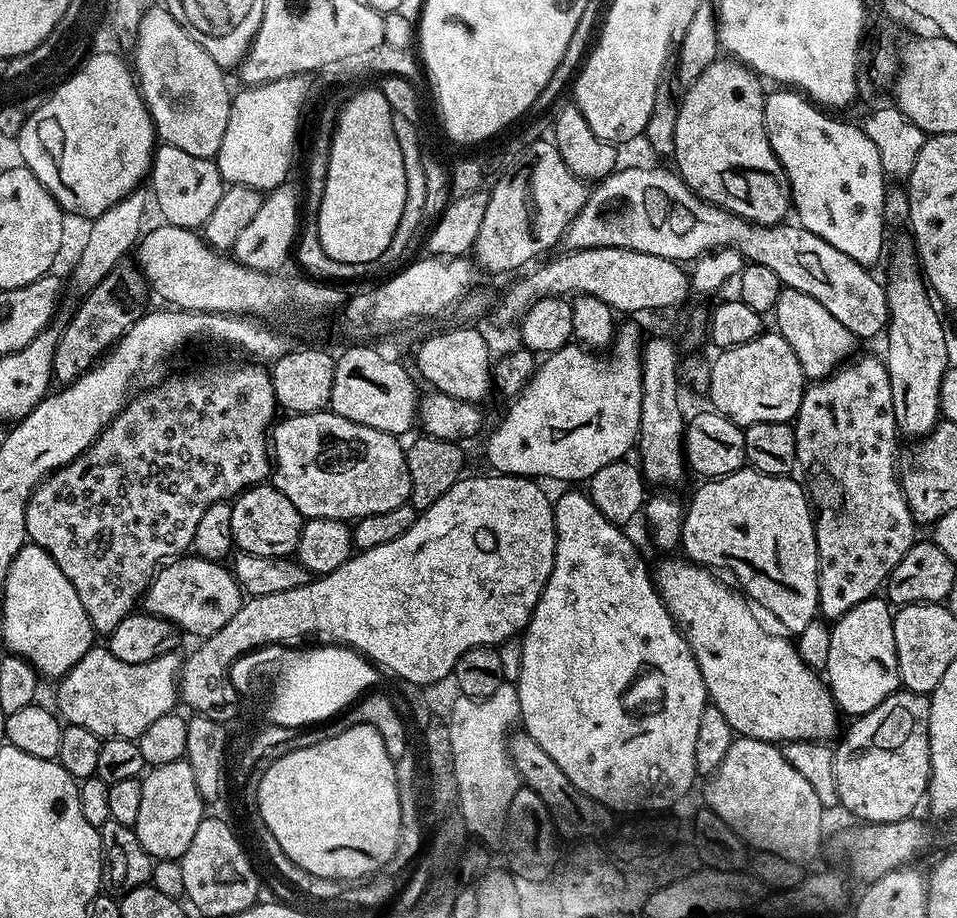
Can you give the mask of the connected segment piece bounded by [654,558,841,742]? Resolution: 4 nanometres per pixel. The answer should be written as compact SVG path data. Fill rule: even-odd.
M687 558L679 559L664 560L657 568L655 565L656 589L660 591L668 612L680 625L688 645L692 647L709 701L715 708L722 710L722 714L726 714L726 722L730 722L733 733L773 742L831 741L831 736L837 735L836 727L839 726L841 717L825 677L800 657L797 645L792 640L788 641L787 635L775 636L774 633L767 632L756 621L756 616L752 613L753 605L735 587L727 588L716 577L719 575L703 564L694 564Z

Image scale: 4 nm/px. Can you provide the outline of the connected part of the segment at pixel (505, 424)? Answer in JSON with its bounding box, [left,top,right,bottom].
[484,323,642,482]

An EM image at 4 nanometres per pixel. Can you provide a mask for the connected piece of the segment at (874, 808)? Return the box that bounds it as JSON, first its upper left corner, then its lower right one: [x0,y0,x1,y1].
[834,690,930,822]

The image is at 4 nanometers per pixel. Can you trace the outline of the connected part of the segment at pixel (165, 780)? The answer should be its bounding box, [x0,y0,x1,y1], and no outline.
[134,758,206,860]

